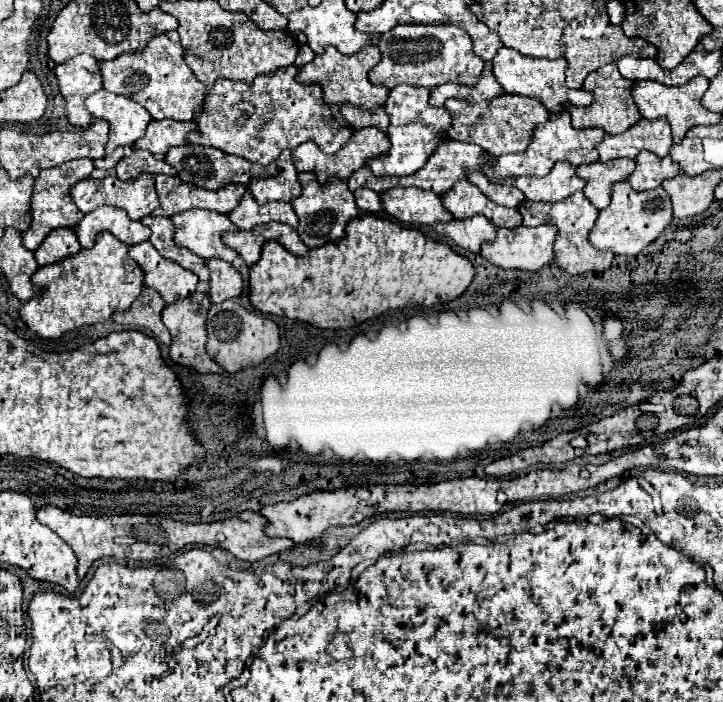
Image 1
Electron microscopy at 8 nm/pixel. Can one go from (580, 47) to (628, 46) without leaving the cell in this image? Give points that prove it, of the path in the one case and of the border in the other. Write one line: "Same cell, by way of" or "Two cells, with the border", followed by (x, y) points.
Same cell, by way of (604, 47)

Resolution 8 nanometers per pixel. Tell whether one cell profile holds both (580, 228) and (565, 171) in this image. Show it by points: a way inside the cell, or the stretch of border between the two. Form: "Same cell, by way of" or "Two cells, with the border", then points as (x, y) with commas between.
Two cells, with the border (525, 199), (539, 203), (556, 203), (562, 202), (562, 200), (569, 198), (570, 196), (572, 196), (572, 194), (575, 194), (576, 192), (583, 191)

